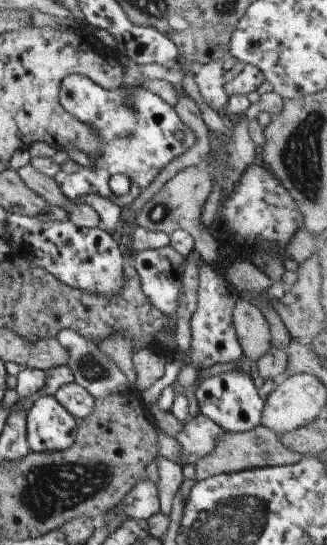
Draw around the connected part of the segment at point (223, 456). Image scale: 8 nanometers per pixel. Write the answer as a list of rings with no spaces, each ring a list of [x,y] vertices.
[[[260,425],[253,430],[225,433],[225,437],[213,449],[213,453],[209,453],[207,457],[203,457],[195,463],[196,479],[201,481],[201,479],[215,477],[215,475],[237,473],[237,471],[245,471],[245,469],[292,465],[299,463],[303,457],[305,456],[284,447],[276,433]]]

